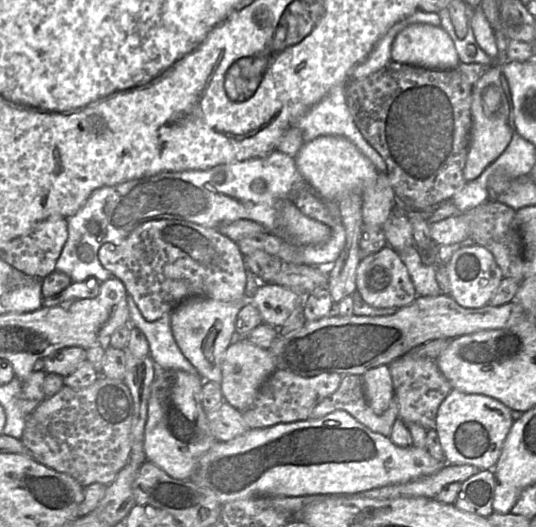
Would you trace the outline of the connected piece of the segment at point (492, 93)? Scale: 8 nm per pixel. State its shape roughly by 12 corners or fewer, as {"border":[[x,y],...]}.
{"border":[[493,66],[472,92],[464,167],[476,179],[508,147],[513,130]]}

